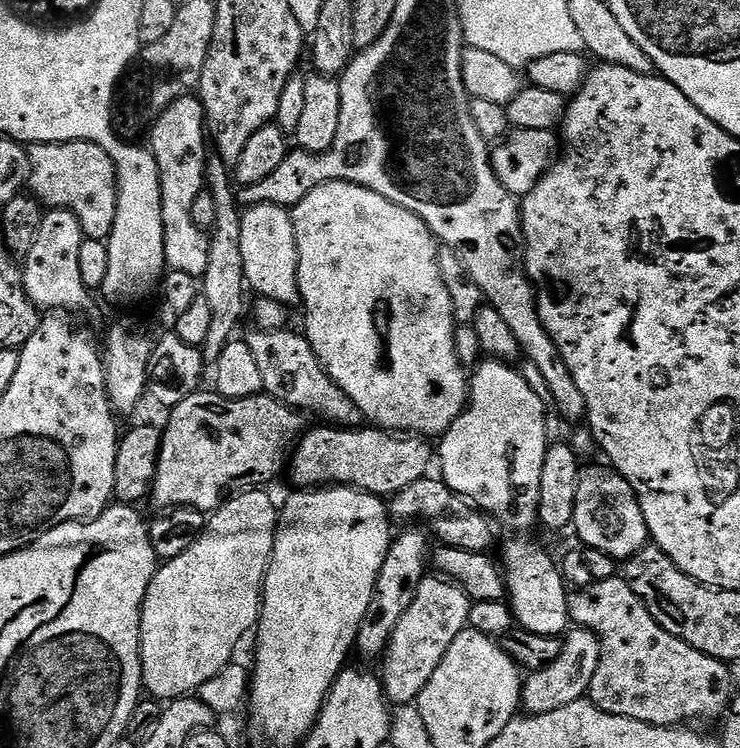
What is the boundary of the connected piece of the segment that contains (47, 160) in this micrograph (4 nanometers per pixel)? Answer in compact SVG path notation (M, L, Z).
M85 140L61 144L30 144L27 145L27 150L32 163L32 175L27 183L31 195L49 209L71 210L78 218L87 239L107 241L114 230L114 214L118 214L116 167L110 154L106 154L102 146Z

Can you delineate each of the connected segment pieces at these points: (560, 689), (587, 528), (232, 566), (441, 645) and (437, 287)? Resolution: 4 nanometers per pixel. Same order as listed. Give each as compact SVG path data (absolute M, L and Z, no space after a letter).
M572 626L563 641L562 654L558 654L558 658L554 658L550 666L531 673L523 681L520 703L529 716L546 714L550 710L562 710L562 706L570 706L570 702L583 700L587 695L590 682L598 670L598 662L601 661L600 639L588 628Z
M585 467L581 471L572 519L574 532L580 535L581 545L602 550L602 554L610 554L618 562L623 562L649 543L648 527L630 482L611 467L603 467Z
M245 490L224 501L215 512L207 517L203 531L197 535L193 544L184 554L179 554L173 560L161 563L156 569L156 576L150 582L148 593L144 599L144 607L140 609L140 661L142 662L142 688L149 697L161 702L179 700L182 696L199 693L202 682L210 682L218 670L233 663L236 647L244 635L255 629L260 619L260 602L264 594L264 576L268 573L268 563L276 541L276 526L278 523L278 504L275 504L264 490Z
M436 574L425 575L418 594L414 594L414 602L410 602L410 610L402 614L382 657L382 683L389 705L415 705L422 690L426 690L426 682L438 670L438 662L446 658L446 650L450 650L454 638L469 627L468 615L473 603L460 585Z
M335 180L326 182L302 202L298 202L291 209L292 221L294 222L294 234L296 235L296 249L298 250L298 286L300 287L299 303L304 304L304 328L303 335L307 336L318 362L346 390L346 394L354 406L358 406L361 417L369 425L383 428L390 432L403 432L405 434L419 434L425 438L439 438L461 413L468 404L468 390L470 387L470 376L466 369L458 362L458 354L454 346L456 329L458 327L454 318L454 310L450 302L450 290L446 290L446 282L442 282L442 270L440 269L440 248L438 241L432 232L410 210L382 198L382 194L374 194L374 190L363 188L350 182Z

